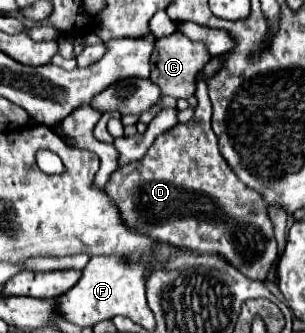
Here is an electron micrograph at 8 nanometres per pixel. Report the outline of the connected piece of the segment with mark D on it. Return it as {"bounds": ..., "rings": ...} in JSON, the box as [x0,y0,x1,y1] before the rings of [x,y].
{"bounds":[105,82,277,280],"rings":[[[199,82],[197,98],[199,104],[195,108],[195,116],[189,122],[177,124],[175,128],[157,136],[141,160],[117,166],[105,184],[105,192],[117,204],[129,228],[135,228],[147,236],[155,236],[157,240],[169,242],[173,246],[187,246],[197,252],[219,252],[247,278],[265,280],[277,256],[277,242],[273,238],[273,226],[267,216],[267,208],[263,200],[259,200],[259,194],[243,186],[243,182],[231,172],[231,168],[227,168],[227,162],[219,154],[217,136],[211,130],[211,102],[205,82]]]}

